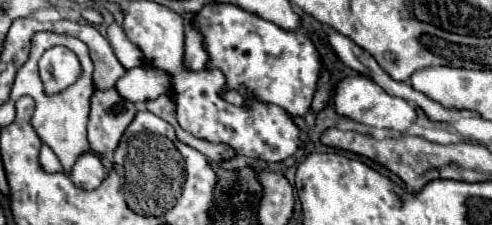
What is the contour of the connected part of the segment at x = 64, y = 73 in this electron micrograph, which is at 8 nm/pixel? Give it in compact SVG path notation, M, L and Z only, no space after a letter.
M50 47L40 59L40 77L46 95L56 95L80 77L80 61L68 47Z

